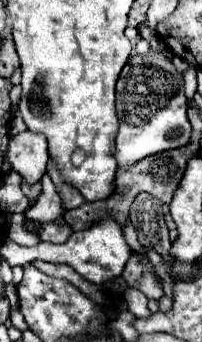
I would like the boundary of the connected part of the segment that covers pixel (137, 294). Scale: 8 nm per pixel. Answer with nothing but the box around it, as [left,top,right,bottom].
[124,288,151,318]

